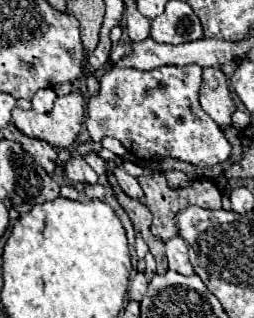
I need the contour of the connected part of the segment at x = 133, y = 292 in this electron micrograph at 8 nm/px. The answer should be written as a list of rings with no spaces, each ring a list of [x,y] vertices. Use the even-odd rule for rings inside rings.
[[[137,272],[135,278],[129,284],[129,298],[139,302],[145,296],[145,292],[147,292],[147,280],[145,280],[145,276],[141,272]]]

